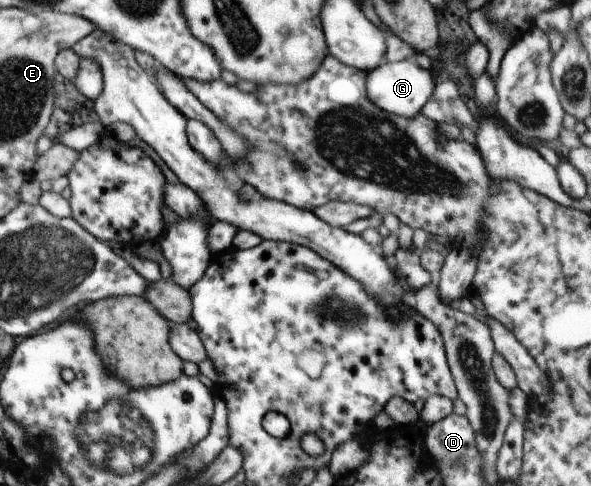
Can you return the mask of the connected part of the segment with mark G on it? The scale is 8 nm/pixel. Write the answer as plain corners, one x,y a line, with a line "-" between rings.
384,58
380,66
367,73
367,97
386,112
406,118
415,117
433,97
436,82
432,72
420,67
414,60
391,63

